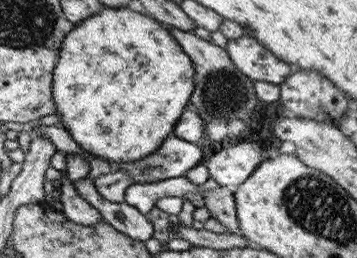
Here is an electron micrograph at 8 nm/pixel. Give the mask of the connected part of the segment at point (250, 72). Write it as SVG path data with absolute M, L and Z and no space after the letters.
M250 35L228 40L225 51L236 69L253 82L266 81L280 85L290 75L290 67L284 61L278 61Z

